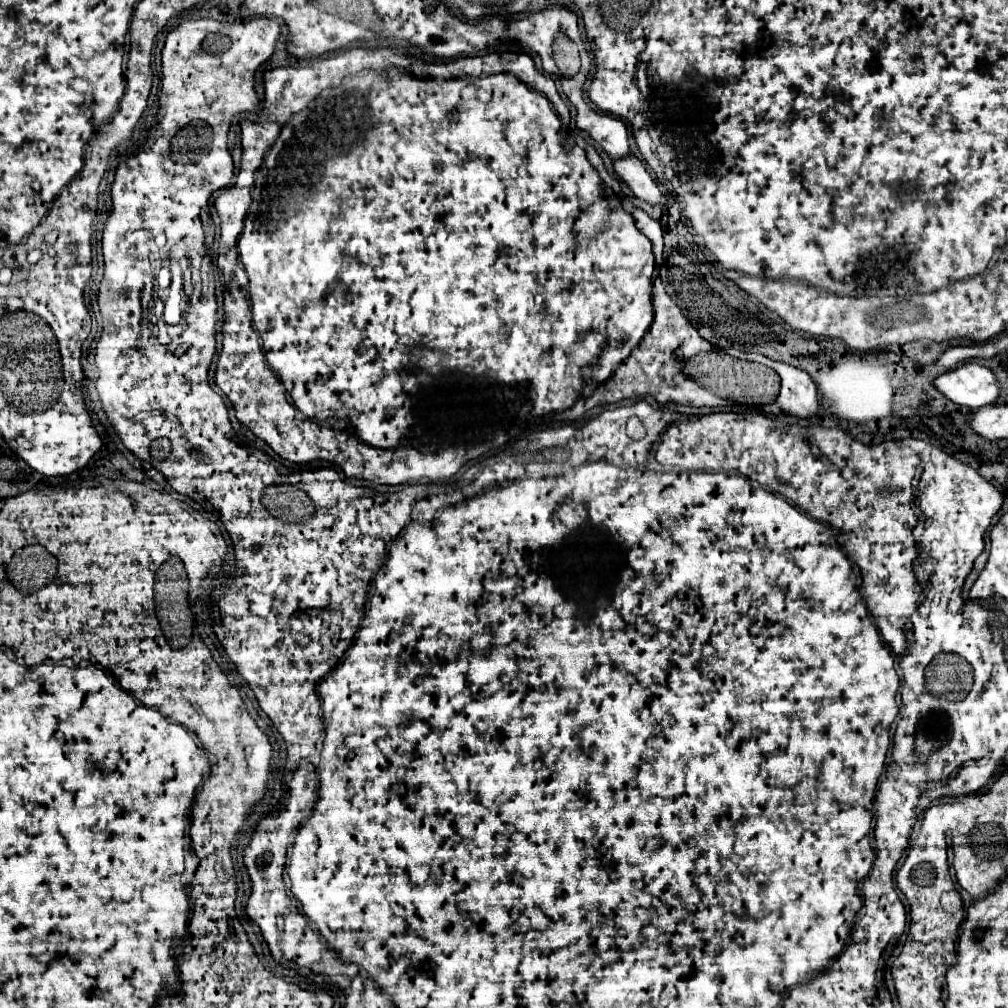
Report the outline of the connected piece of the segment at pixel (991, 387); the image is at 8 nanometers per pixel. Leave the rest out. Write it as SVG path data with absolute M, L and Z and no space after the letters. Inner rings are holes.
M965 362L959 368L937 376L933 386L951 402L971 410L995 404L1001 390L995 374L975 362Z

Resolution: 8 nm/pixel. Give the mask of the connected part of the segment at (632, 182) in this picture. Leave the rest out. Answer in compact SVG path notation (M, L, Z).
M629 154L625 158L619 158L619 160L613 160L613 168L615 172L629 184L629 188L633 190L633 194L643 200L643 202L649 202L649 204L661 204L661 206L667 206L667 198L659 192L655 180L649 176L649 172L645 170L643 162Z

